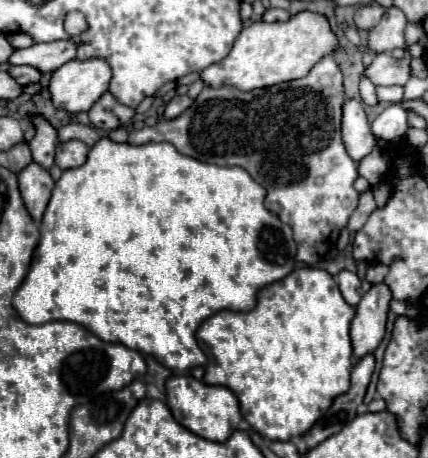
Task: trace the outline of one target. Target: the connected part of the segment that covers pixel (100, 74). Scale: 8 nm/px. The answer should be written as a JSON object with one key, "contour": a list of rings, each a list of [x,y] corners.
{"contour":[[[70,60],[54,70],[48,92],[56,108],[70,114],[88,112],[92,104],[108,90],[112,70],[104,60]]]}

